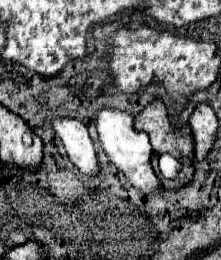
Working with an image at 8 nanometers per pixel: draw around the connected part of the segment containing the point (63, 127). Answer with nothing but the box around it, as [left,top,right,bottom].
[52,118,100,176]

